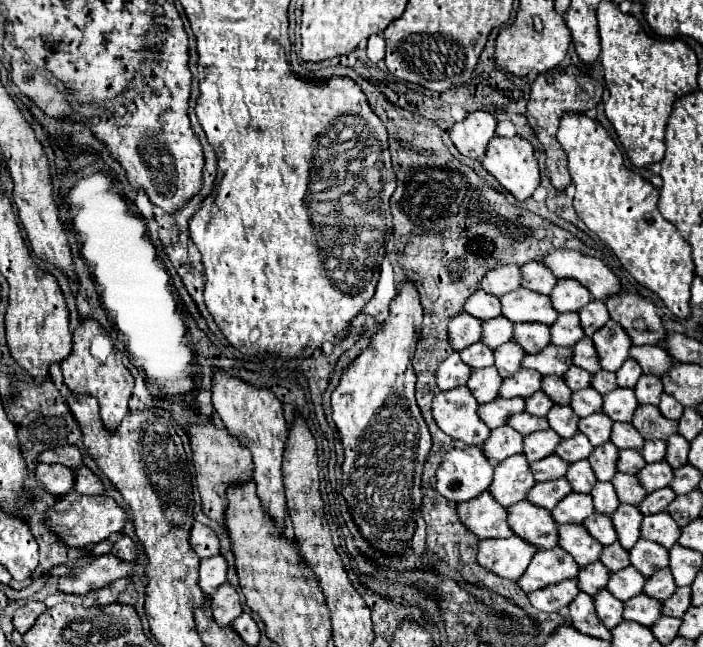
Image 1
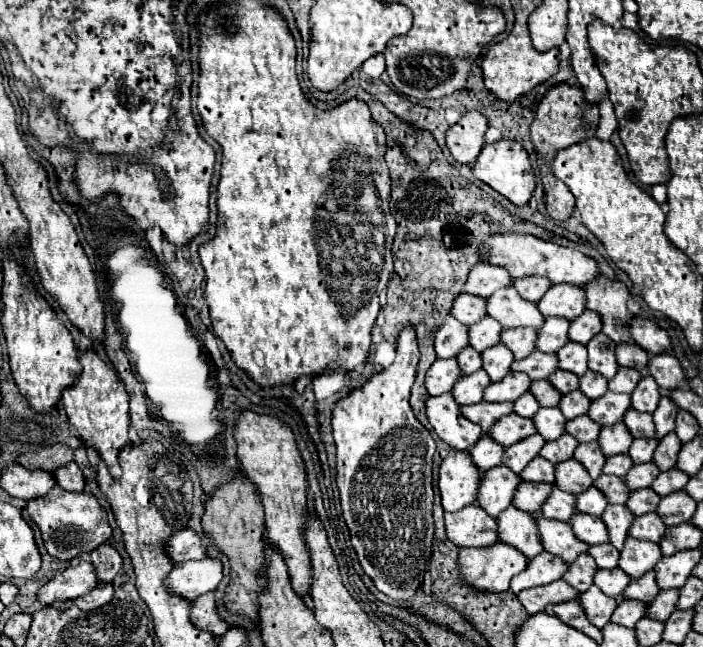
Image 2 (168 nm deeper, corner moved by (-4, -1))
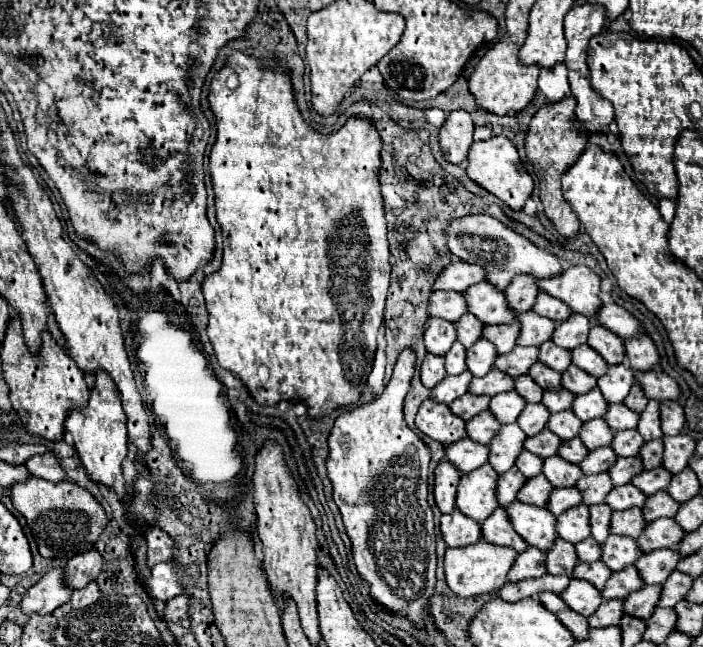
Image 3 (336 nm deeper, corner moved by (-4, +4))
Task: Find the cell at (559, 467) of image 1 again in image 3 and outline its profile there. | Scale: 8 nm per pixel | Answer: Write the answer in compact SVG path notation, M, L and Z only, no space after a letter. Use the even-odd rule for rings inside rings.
M520 452L520 456L518 456L518 460L516 460L516 468L526 476L526 478L530 478L530 476L536 476L536 474L540 474L542 472L542 458L538 458L538 456L534 456L534 454L530 454L530 452Z

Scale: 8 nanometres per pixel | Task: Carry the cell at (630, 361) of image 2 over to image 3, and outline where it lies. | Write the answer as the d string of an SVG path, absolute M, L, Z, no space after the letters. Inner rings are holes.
M598 324L592 326L586 344L590 348L594 348L606 360L606 364L610 364L610 366L624 362L624 344L622 344L622 338L616 336L614 332L610 332L604 326L598 326Z

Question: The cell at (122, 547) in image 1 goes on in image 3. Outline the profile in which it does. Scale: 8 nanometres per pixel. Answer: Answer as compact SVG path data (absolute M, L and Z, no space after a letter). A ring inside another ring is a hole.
M92 548L84 554L72 556L62 568L64 568L64 584L72 590L86 586L88 582L96 580L100 568L102 568L104 560L102 556Z

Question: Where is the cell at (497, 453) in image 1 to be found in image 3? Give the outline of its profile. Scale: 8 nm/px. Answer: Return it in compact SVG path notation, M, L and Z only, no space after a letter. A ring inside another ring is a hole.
M462 438L458 442L452 442L448 446L444 446L446 452L446 460L450 464L454 464L462 474L472 472L476 468L480 468L482 464L488 462L488 454L490 450L470 438Z

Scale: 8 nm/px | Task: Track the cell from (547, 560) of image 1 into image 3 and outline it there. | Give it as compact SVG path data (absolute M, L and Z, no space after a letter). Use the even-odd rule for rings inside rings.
M528 546L522 554L518 554L518 558L514 560L510 572L508 572L508 580L510 582L520 582L526 578L538 578L546 574L544 568L544 560L546 554L534 546Z

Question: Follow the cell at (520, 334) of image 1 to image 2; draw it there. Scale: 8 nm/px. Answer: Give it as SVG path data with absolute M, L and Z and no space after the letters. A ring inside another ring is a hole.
M516 327L516 329L504 329L500 341L514 353L516 359L524 359L534 351L534 337L538 337L536 329Z

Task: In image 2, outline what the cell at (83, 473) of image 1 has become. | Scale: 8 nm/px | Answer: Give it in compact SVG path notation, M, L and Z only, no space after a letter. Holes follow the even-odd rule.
M74 461L68 463L66 467L58 469L58 471L52 471L52 473L56 477L56 483L62 485L66 491L84 491L86 479L84 479L80 467Z

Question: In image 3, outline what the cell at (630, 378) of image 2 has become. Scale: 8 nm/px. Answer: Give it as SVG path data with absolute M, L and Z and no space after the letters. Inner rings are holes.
M624 364L610 366L608 372L602 378L598 378L598 388L608 402L622 402L630 392L632 384L634 384L634 372Z

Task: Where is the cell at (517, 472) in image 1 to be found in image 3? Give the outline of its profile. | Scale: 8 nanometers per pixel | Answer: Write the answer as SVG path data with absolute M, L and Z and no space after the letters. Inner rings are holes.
M490 464L462 474L456 494L456 508L476 522L486 520L494 512L494 508L498 508L496 478L498 474L494 472L494 468L490 468Z

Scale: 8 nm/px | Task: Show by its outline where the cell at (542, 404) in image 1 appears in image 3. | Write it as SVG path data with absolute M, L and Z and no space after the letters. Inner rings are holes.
M510 390L510 392L502 392L502 394L494 396L490 400L488 410L496 420L500 420L500 424L512 424L512 422L516 422L518 414L522 412L524 406L526 406L526 402L514 390Z

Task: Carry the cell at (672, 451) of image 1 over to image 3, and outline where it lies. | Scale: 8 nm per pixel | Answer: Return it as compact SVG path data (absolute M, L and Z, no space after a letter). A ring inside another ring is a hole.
M650 440L650 442L644 442L638 456L640 456L640 460L642 460L644 470L658 468L658 466L662 464L662 440Z

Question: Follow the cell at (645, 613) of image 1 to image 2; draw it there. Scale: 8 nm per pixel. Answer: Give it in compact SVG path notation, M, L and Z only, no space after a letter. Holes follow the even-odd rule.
M622 599L612 615L612 623L618 623L622 627L634 627L642 617L646 617L646 603Z

